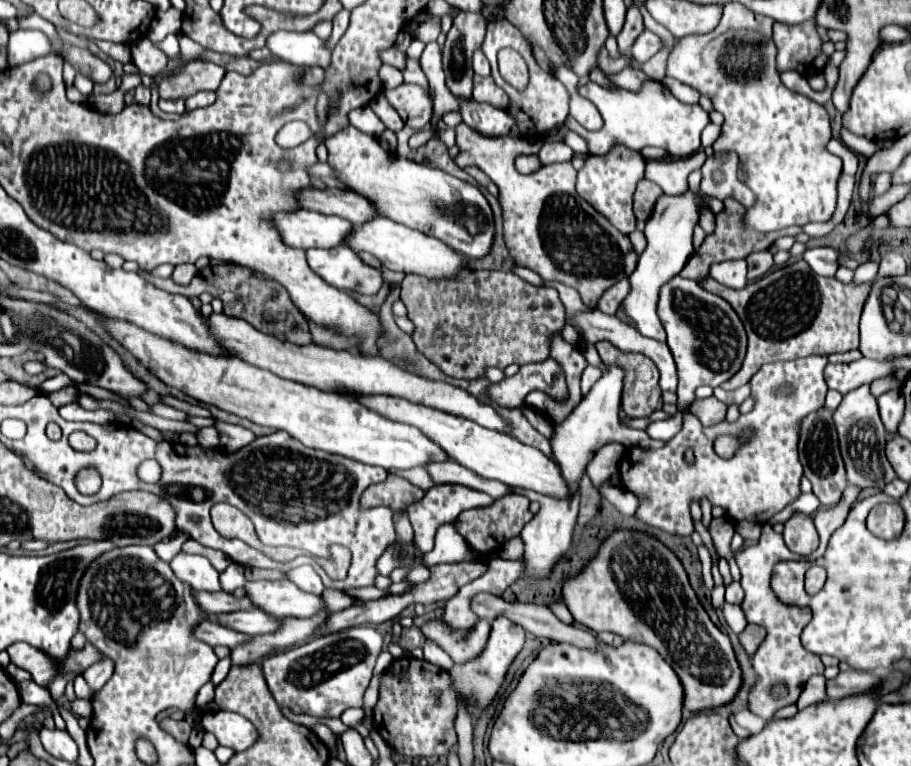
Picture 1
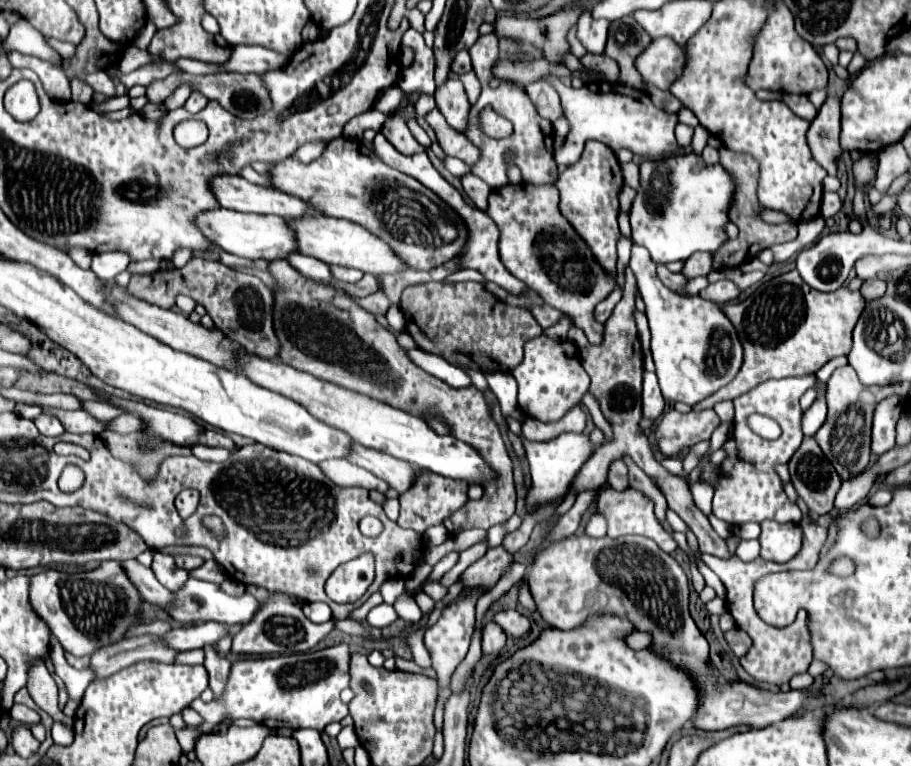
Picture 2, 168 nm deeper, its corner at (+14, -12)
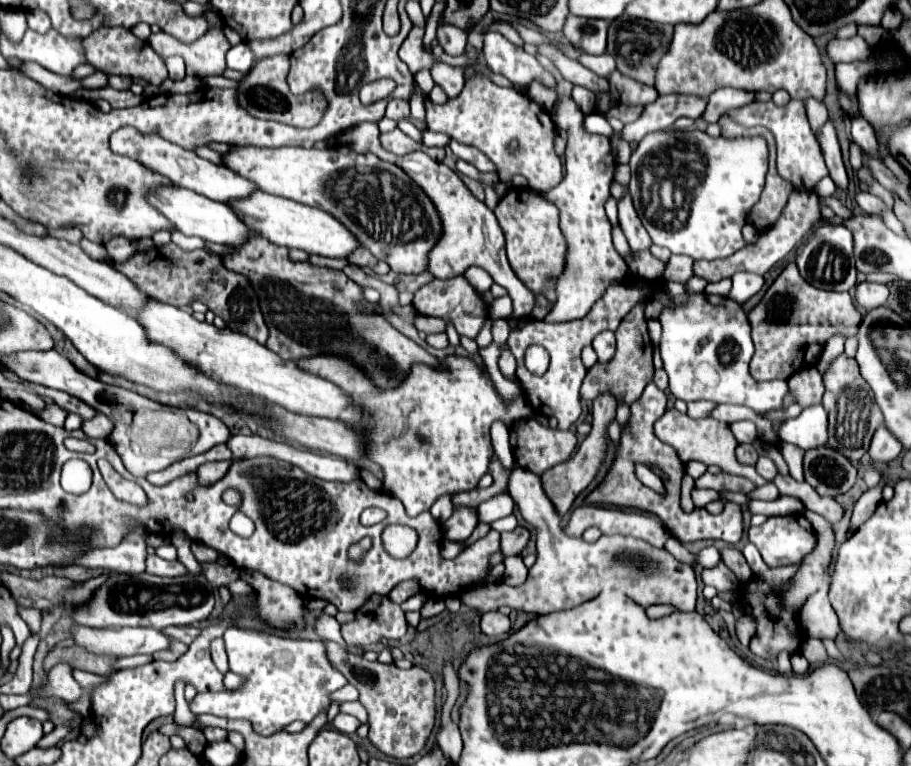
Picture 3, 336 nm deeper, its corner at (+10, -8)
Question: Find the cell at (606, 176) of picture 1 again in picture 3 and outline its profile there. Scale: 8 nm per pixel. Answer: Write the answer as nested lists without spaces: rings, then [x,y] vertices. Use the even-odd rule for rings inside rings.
[[[558,95],[554,99],[556,127],[568,133],[566,147],[566,175],[554,189],[542,193],[560,209],[560,229],[568,237],[568,269],[556,285],[556,303],[544,317],[546,323],[566,323],[582,319],[590,313],[592,305],[604,297],[606,289],[628,277],[628,265],[612,245],[612,227],[604,213],[604,203],[610,199],[610,185],[614,181],[616,161],[612,155],[610,139],[604,135],[590,135],[582,131],[584,113],[572,97]]]

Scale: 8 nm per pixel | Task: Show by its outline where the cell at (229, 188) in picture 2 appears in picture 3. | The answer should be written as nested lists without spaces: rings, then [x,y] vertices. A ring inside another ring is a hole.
[[[124,127],[118,129],[116,133],[112,133],[110,137],[110,147],[120,153],[120,155],[130,155],[136,157],[140,163],[144,163],[146,167],[164,173],[172,183],[196,191],[208,199],[220,201],[220,203],[232,203],[238,199],[246,199],[250,197],[254,191],[258,191],[258,185],[242,175],[238,175],[236,171],[232,171],[226,165],[214,165],[202,157],[198,157],[194,151],[186,151],[180,145],[172,145],[170,141],[164,141],[160,137],[148,137],[148,135],[140,135],[136,129],[132,127]]]

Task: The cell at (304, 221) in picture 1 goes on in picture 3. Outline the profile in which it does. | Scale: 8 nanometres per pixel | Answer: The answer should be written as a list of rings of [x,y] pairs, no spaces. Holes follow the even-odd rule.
[[[178,185],[152,191],[148,195],[148,201],[152,201],[152,205],[156,209],[160,209],[160,213],[164,213],[164,217],[168,217],[176,225],[176,229],[182,231],[184,235],[196,235],[196,237],[202,237],[204,241],[230,245],[230,247],[240,247],[244,243],[248,243],[250,239],[260,239],[262,237],[260,231],[246,225],[230,205],[212,201],[204,195],[198,195],[198,193],[188,191],[184,187],[178,187]]]

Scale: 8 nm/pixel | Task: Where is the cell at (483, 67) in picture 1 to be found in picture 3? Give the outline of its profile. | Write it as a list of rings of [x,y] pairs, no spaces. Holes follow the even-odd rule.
[[[438,25],[438,41],[442,45],[442,49],[448,53],[448,55],[462,55],[466,45],[468,45],[468,35],[466,31],[460,31],[452,25]]]

